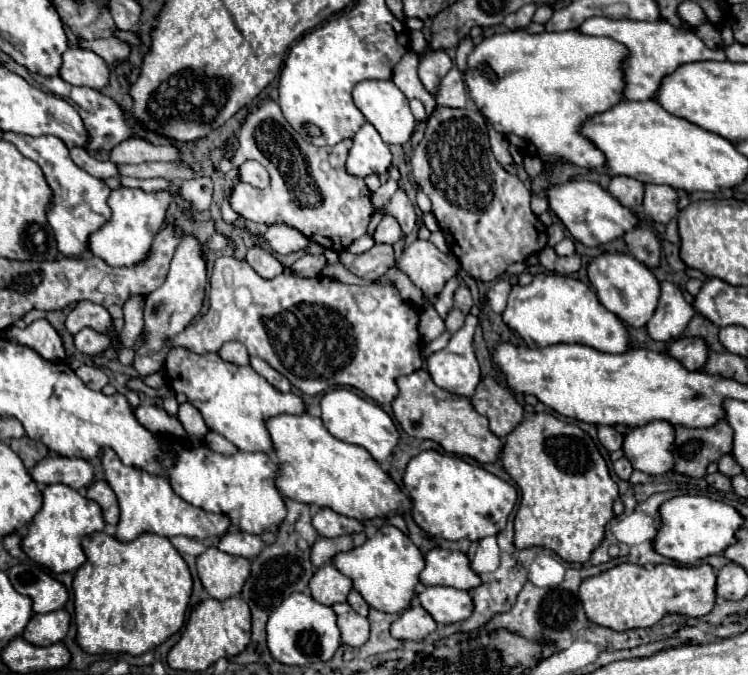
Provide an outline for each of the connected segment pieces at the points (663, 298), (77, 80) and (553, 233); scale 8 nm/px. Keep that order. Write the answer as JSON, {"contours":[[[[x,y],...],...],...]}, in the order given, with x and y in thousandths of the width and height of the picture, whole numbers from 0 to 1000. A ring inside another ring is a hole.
{"contours":[[[[885,416],[880,455],[872,473],[864,479],[866,496],[874,505],[901,505],[912,496],[925,467],[928,467],[928,458],[914,446],[912,431],[901,419]]],[[[88,73],[78,111],[94,126],[136,132],[144,123],[144,96],[136,84],[115,73]]],[[[741,330],[733,336],[733,363],[741,366],[743,360],[749,360],[754,354],[754,336],[749,330]]]]}

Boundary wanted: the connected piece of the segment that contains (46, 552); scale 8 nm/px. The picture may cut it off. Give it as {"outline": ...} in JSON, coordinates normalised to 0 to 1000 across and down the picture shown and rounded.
{"outline":[[[61,719],[61,724],[56,727],[56,754],[37,778],[27,810],[43,831],[70,843],[70,849],[102,846],[115,831],[107,810],[110,796],[136,787],[139,778],[142,775],[136,769],[136,754],[131,745],[110,736],[102,724],[94,724],[91,719]]]}

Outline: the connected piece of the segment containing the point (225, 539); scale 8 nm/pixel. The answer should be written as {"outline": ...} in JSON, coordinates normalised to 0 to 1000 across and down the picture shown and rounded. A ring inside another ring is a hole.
{"outline":[[[318,787],[318,790],[299,790],[294,804],[291,804],[291,813],[305,819],[305,822],[318,822],[318,825],[340,825],[345,822],[350,813],[353,813],[353,804],[345,793],[337,793],[337,790],[326,790],[326,787]]]}

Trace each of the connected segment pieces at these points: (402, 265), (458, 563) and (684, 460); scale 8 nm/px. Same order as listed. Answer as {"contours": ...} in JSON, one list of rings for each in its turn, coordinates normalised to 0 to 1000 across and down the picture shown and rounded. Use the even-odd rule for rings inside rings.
{"contours":[[[[556,354],[532,381],[529,396],[537,399],[572,443],[586,437],[594,419],[610,407],[612,390],[602,378],[586,372],[575,357]]],[[[580,810],[567,822],[567,828],[570,840],[559,852],[567,867],[599,867],[628,876],[644,864],[618,816]]],[[[968,621],[944,636],[901,630],[901,641],[901,701],[941,707],[947,686],[979,668],[979,636]]]]}

